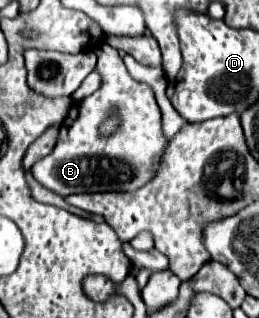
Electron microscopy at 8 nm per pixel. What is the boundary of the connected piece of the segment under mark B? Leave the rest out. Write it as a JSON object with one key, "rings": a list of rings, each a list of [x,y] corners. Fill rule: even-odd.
{"rings":[[[107,42],[95,46],[93,52],[97,54],[97,70],[103,78],[101,88],[71,106],[67,120],[61,124],[55,150],[31,168],[33,178],[41,186],[61,196],[77,192],[135,192],[157,176],[169,146],[169,138],[163,134],[161,108],[153,90],[129,76],[119,52]],[[113,106],[123,108],[121,128],[114,135],[101,137],[99,127]]]}

